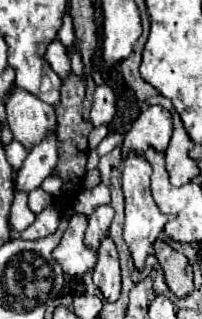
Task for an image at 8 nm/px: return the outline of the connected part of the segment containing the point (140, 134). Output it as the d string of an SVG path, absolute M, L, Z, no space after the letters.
M150 106L138 116L130 132L124 136L122 156L126 158L126 154L132 150L138 152L140 146L164 152L170 142L170 134L172 134L172 114L162 106Z

